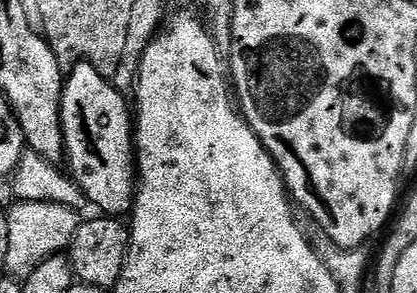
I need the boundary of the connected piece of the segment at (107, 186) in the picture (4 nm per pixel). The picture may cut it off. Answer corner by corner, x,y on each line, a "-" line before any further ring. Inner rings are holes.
74,65
70,73
73,74
64,78
61,87
67,172
94,210
105,215
128,214
137,192
135,117
130,102
128,105
126,94
110,78
95,71
93,65

